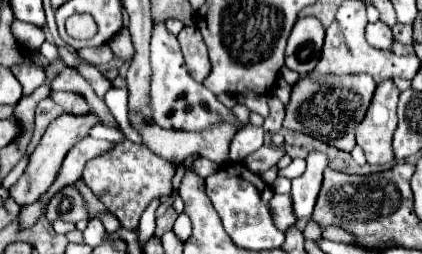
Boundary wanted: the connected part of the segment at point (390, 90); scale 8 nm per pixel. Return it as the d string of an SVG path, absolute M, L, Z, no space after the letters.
M394 81L378 83L366 117L356 129L356 143L364 149L366 161L370 165L384 165L394 161L392 135L398 124L398 95L400 91Z

